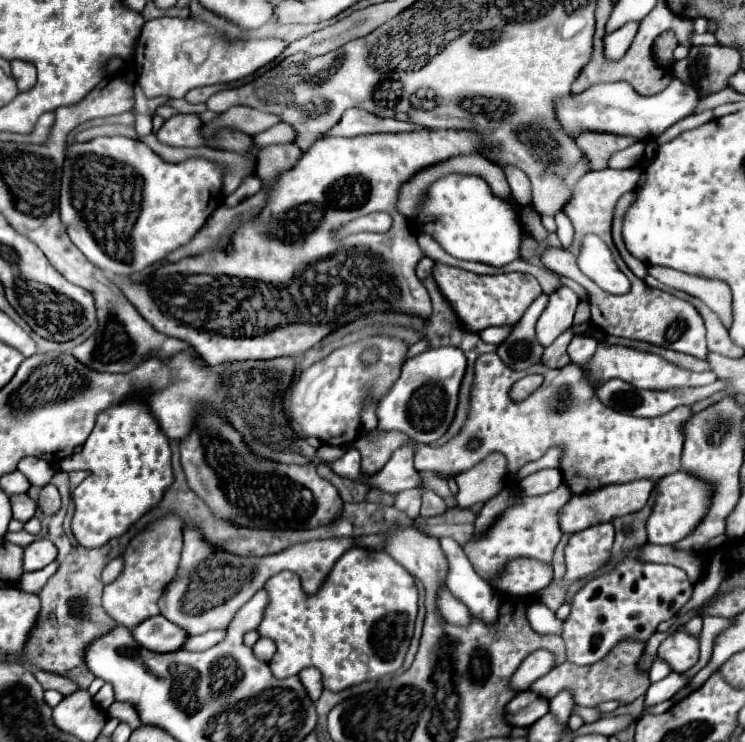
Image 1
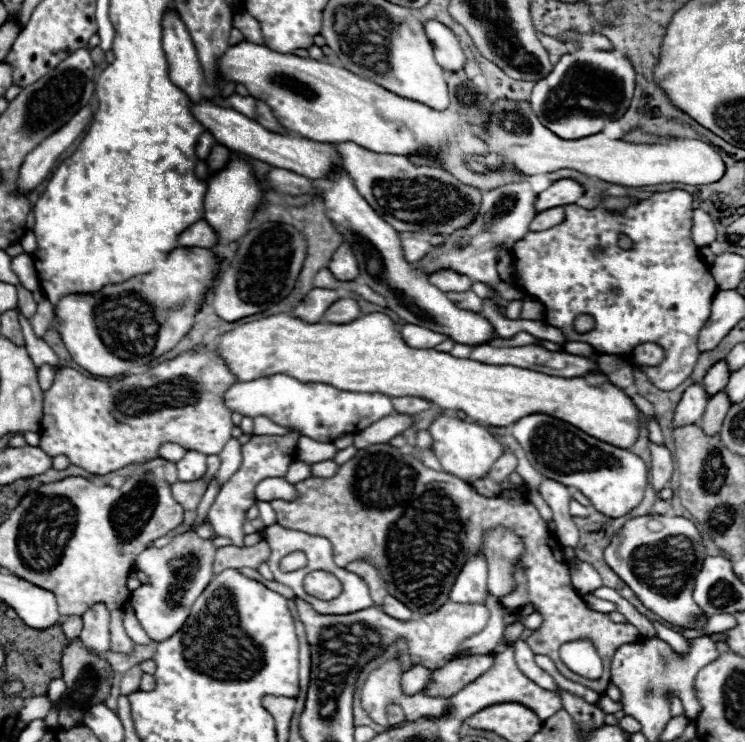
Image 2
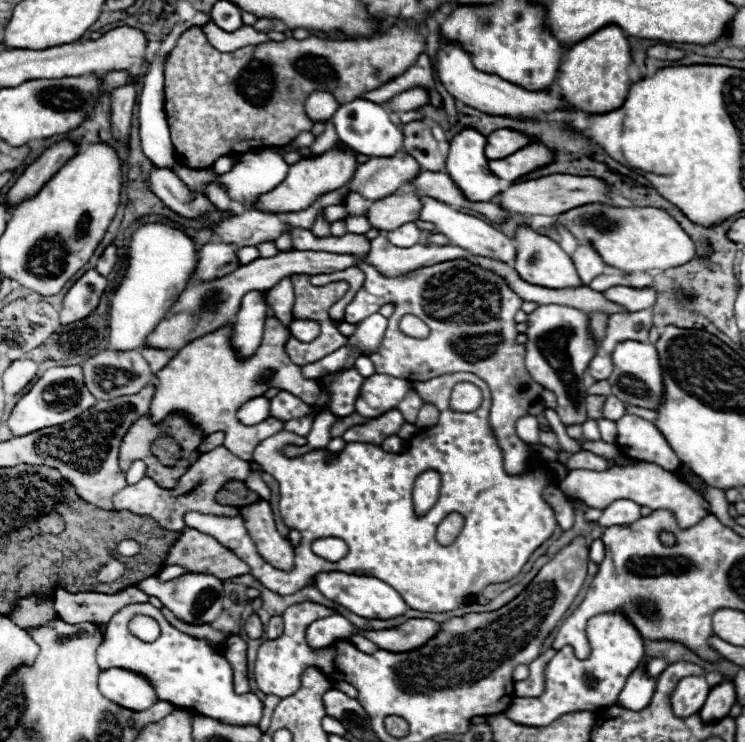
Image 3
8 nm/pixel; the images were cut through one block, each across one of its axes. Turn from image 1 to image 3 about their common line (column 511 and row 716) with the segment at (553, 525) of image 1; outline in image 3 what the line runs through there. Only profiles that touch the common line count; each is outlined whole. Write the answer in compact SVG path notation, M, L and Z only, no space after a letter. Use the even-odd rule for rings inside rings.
M604 612L600 616L594 616L588 620L588 642L590 642L590 656L586 660L578 660L574 656L574 650L564 646L556 652L556 656L546 666L544 676L544 692L538 698L514 698L508 710L504 714L514 720L516 724L524 726L544 726L552 724L552 720L558 720L562 714L568 712L580 712L580 710L600 710L614 706L616 696L620 694L620 688L624 688L624 680L638 668L638 664L644 658L644 640L632 624L628 624L626 616L616 612ZM588 678L596 680L596 686L588 684Z

